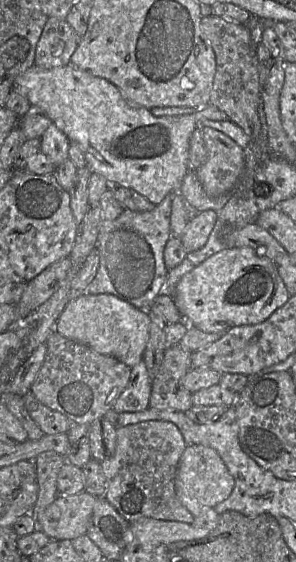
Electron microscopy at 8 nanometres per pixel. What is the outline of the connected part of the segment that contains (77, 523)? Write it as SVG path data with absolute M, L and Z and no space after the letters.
M86 491L58 495L52 504L34 516L37 529L51 540L74 540L85 535L96 500L96 496Z

